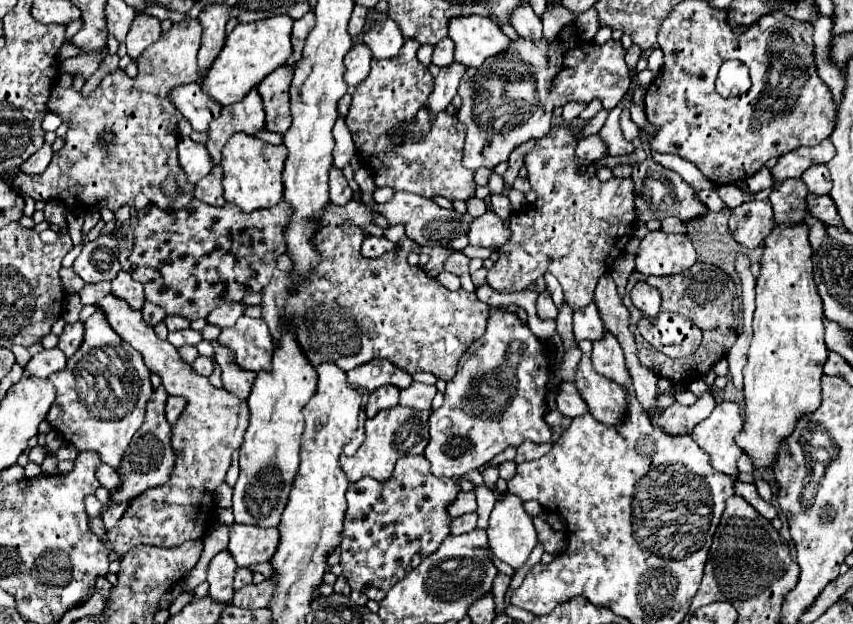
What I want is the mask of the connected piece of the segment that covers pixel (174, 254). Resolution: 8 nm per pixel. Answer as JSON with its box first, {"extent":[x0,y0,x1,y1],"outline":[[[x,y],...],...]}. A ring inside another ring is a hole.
{"extent":[116,198,290,320],"outline":[[[194,198],[180,210],[160,210],[154,204],[138,212],[138,224],[128,228],[116,228],[116,240],[120,246],[120,266],[136,282],[142,282],[148,302],[166,310],[166,314],[178,314],[188,320],[206,318],[214,306],[240,302],[244,294],[260,292],[272,278],[276,258],[286,252],[284,230],[290,224],[290,204],[278,202],[274,208],[242,212],[234,204],[210,206]]]}

